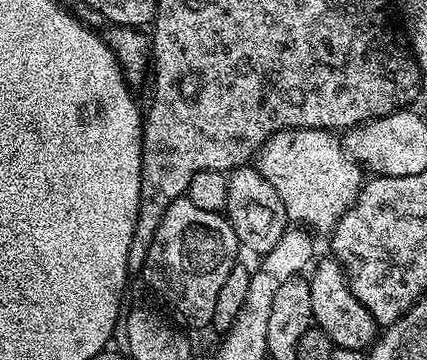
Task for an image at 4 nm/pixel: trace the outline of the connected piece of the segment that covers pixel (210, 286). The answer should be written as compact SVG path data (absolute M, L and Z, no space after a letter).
M186 196L179 197L169 204L164 218L153 237L152 247L149 248L145 279L167 301L167 306L180 318L180 323L188 322L191 326L211 326L211 317L217 308L217 295L221 292L221 284L225 284L225 276L240 257L241 247L239 238L233 232L230 222L222 213L205 212L205 208L197 208Z

